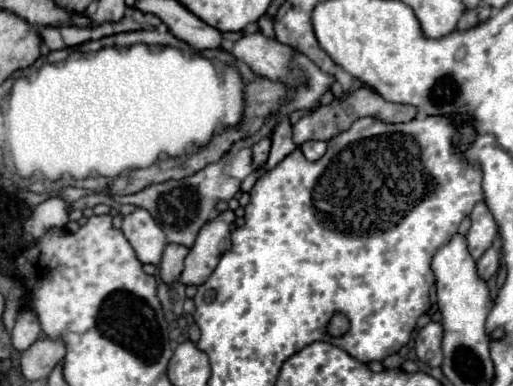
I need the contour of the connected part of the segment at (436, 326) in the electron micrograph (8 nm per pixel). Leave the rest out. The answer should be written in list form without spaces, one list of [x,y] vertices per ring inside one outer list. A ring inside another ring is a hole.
[[[429,322],[425,328],[421,328],[417,332],[415,352],[423,364],[427,364],[431,368],[441,364],[441,360],[443,360],[441,338],[443,338],[443,328],[439,322]]]

